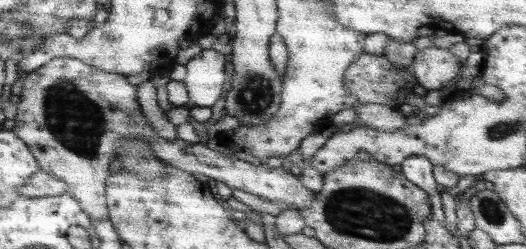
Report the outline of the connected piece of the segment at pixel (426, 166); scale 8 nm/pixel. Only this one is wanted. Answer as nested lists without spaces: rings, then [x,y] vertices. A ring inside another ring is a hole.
[[[414,155],[412,159],[406,159],[402,163],[402,173],[416,183],[418,187],[422,187],[424,191],[430,193],[432,199],[432,209],[438,221],[442,221],[442,225],[446,225],[444,219],[444,209],[442,209],[442,197],[440,197],[440,189],[438,189],[438,181],[436,181],[436,165],[426,157],[426,155]]]

